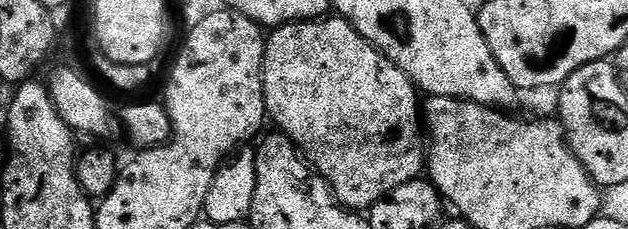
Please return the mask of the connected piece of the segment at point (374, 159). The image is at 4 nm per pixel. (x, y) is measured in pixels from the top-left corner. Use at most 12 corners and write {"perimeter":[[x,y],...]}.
{"perimeter":[[342,17],[275,27],[268,118],[367,211],[425,173],[417,86]]}

